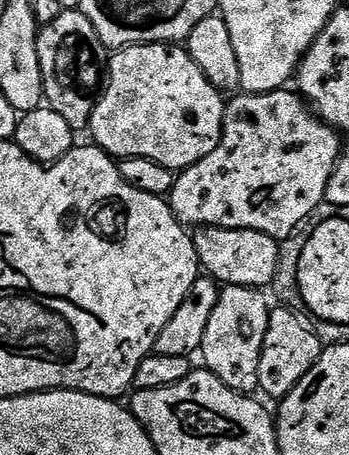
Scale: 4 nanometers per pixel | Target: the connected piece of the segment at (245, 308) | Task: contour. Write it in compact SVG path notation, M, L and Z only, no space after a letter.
M226 285L217 298L217 306L213 306L209 326L205 326L201 357L203 356L204 362L207 363L204 364L206 371L221 378L221 382L225 382L225 386L229 386L234 392L259 392L261 350L271 317L271 308L263 295L258 288Z

